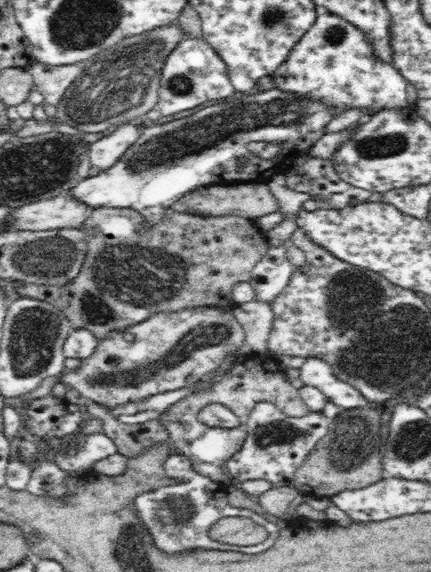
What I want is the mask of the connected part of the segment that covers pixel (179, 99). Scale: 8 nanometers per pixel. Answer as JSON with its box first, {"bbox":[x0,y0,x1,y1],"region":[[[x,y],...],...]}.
{"bbox":[156,36,236,117],"region":[[[190,36],[180,40],[176,48],[166,56],[159,84],[156,109],[161,112],[162,117],[182,112],[182,110],[190,110],[190,108],[202,108],[208,102],[212,104],[216,100],[222,102],[222,98],[236,94],[228,79],[226,63],[204,38]]]}

